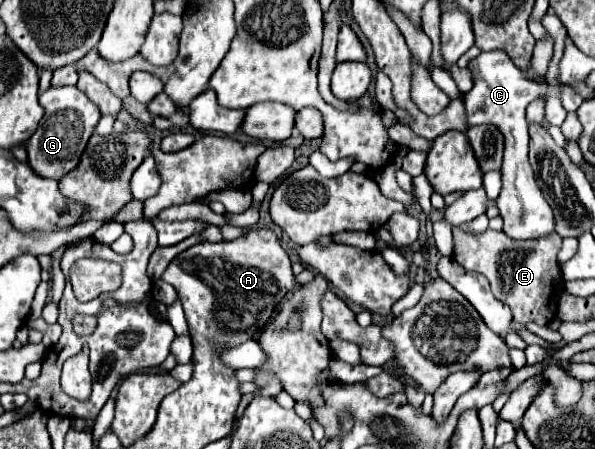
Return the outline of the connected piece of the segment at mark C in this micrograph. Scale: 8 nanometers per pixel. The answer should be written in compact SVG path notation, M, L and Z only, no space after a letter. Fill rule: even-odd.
M481 51L467 65L473 75L473 89L465 93L465 111L469 125L495 125L505 137L505 157L501 167L503 189L497 197L497 207L505 221L505 233L513 239L541 239L555 233L553 209L545 201L539 185L535 183L535 175L529 163L529 133L525 121L525 107L541 95L547 96L546 121L561 126L567 112L560 100L560 87L547 83L537 83L525 79L525 73L519 71L501 51Z

